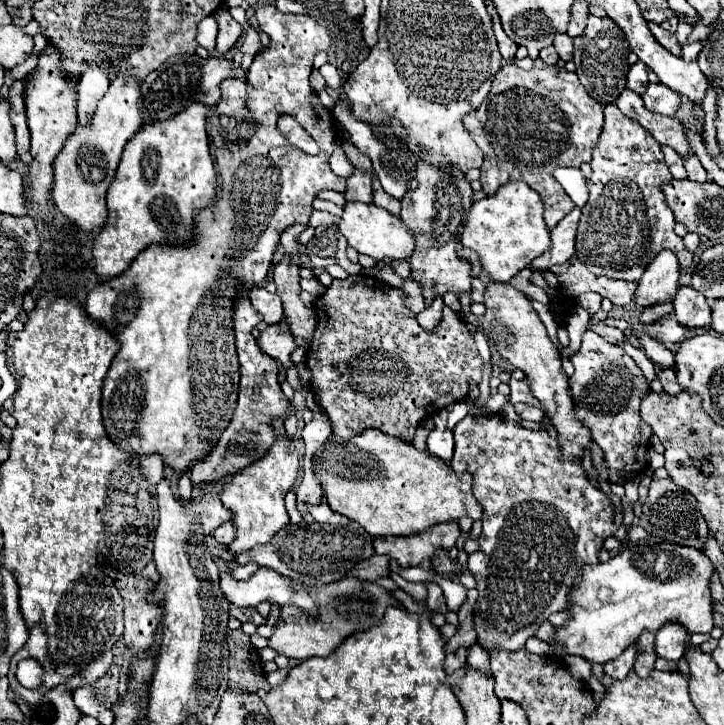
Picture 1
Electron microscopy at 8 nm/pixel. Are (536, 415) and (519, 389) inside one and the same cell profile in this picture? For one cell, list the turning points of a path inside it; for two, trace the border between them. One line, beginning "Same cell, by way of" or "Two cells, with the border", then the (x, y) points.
Two cells, with the border (514, 406), (517, 403), (528, 403), (529, 405), (541, 408)

